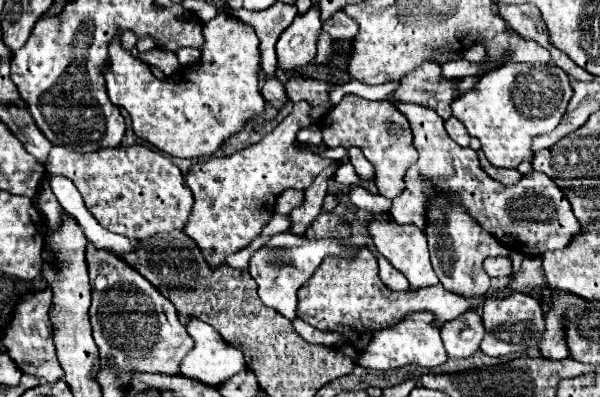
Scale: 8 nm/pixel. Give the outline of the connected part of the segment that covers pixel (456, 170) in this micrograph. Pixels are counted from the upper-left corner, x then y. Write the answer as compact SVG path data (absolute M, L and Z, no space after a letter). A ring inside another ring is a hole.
M394 104L410 122L410 128L412 128L412 144L414 148L418 150L418 162L414 166L408 168L406 176L404 176L404 190L400 196L396 196L392 200L392 218L398 222L398 224L414 224L418 226L420 230L424 230L424 212L426 212L426 204L428 200L438 194L440 190L436 188L448 188L448 192L452 196L458 196L458 200L466 206L468 214L486 230L486 232L496 232L496 238L506 244L508 248L524 254L524 256L542 256L546 250L560 250L564 248L564 244L568 244L568 240L572 240L572 236L576 232L580 232L580 222L576 220L576 216L572 214L572 208L570 208L570 202L566 200L564 192L548 178L544 176L542 172L530 172L530 174L524 174L522 180L518 184L512 184L512 186L502 186L500 182L494 182L492 178L488 178L488 174L480 168L478 164L478 156L472 148L462 148L458 146L456 142L450 140L450 136L446 134L444 130L444 120L430 108L424 108L424 106L418 106L418 104Z

